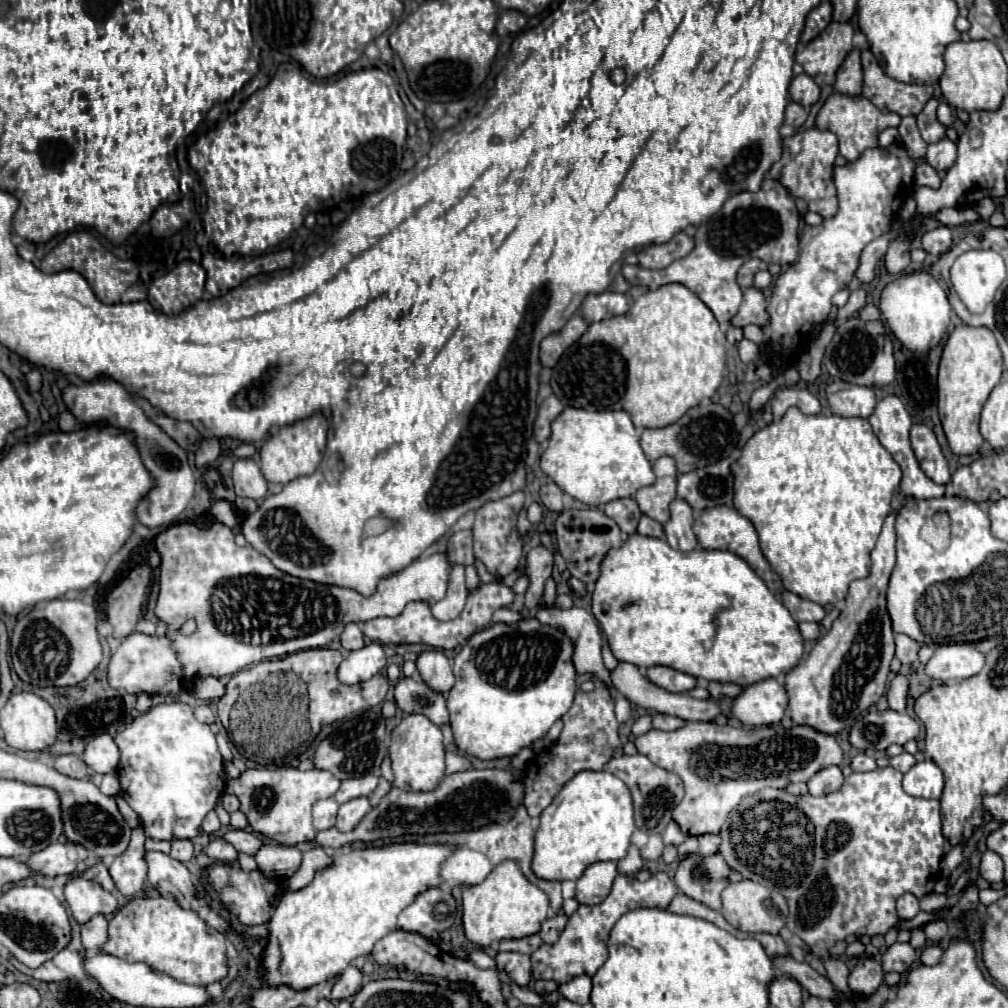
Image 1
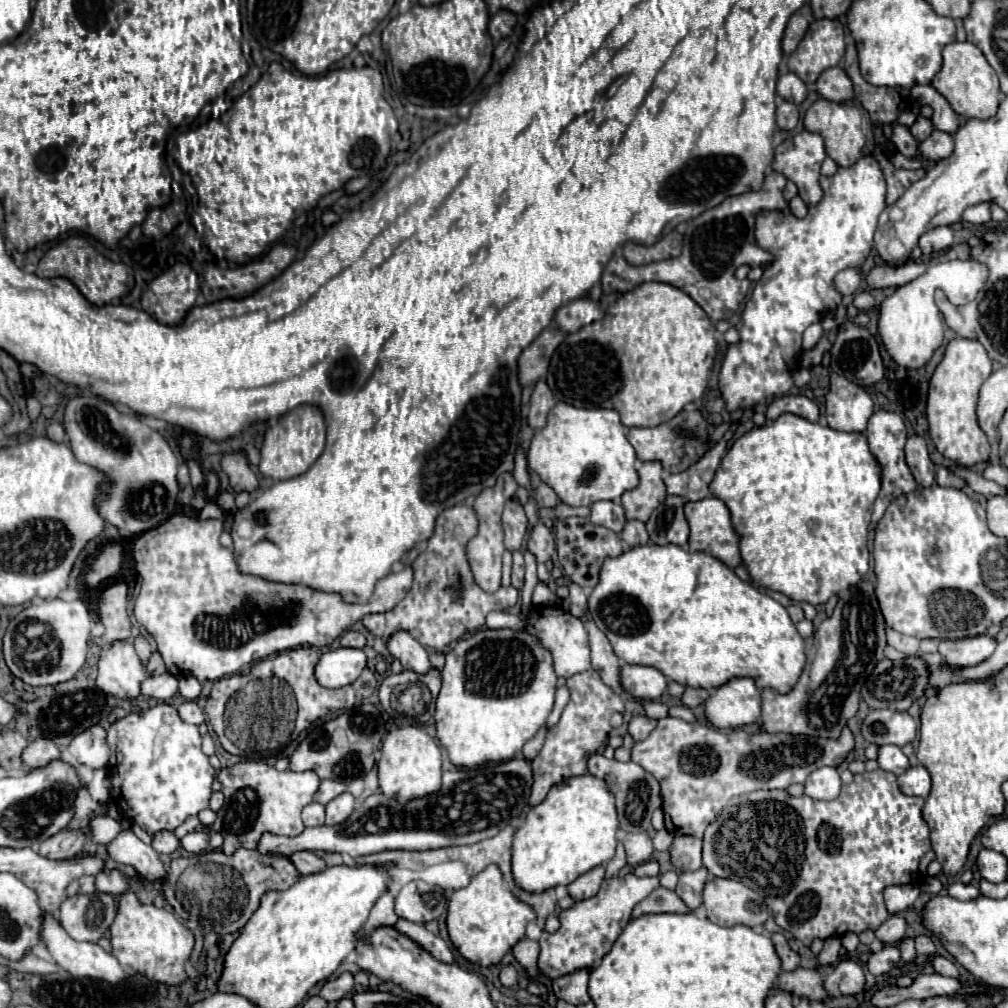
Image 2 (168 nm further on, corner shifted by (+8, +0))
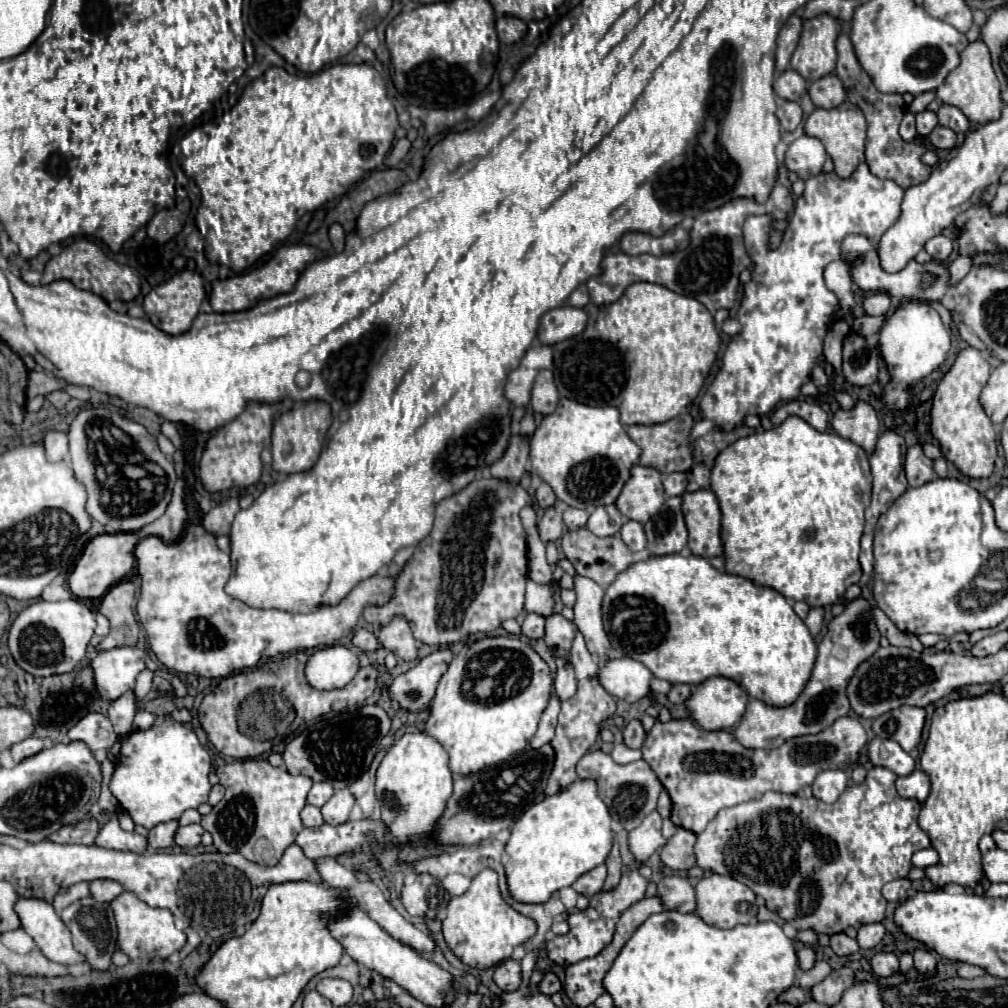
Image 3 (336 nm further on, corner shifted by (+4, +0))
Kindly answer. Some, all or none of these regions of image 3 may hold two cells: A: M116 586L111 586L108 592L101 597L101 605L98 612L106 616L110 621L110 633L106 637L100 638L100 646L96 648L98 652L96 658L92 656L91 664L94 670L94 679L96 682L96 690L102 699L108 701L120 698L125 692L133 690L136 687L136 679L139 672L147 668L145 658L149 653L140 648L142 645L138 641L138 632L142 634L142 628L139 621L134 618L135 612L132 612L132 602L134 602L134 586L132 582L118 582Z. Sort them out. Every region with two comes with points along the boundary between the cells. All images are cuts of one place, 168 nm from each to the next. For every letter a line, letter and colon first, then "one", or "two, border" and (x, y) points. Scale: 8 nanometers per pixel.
A: two, border (137, 645), (121, 645), (98, 651)

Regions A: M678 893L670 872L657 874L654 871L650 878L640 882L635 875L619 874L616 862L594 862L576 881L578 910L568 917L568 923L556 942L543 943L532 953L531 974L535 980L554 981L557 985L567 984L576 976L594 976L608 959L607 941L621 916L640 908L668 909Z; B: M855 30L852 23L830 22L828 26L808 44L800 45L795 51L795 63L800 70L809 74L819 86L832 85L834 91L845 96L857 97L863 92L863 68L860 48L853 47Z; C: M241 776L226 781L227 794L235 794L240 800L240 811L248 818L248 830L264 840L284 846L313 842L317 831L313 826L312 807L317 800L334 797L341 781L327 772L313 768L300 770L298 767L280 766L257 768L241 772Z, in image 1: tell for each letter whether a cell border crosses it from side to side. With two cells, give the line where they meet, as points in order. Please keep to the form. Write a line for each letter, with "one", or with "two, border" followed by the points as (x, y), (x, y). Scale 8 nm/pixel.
A: two, border (619, 874), (613, 880), (609, 892), (600, 903), (580, 905)
B: two, border (853, 47), (839, 66), (833, 85)
C: one

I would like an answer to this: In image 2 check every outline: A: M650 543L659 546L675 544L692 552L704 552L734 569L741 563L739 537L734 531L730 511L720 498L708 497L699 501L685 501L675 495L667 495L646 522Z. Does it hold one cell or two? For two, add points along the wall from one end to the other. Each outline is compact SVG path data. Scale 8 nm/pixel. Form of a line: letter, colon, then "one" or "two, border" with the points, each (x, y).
A: two, border (685, 501), (683, 512), (688, 525), (688, 547)

